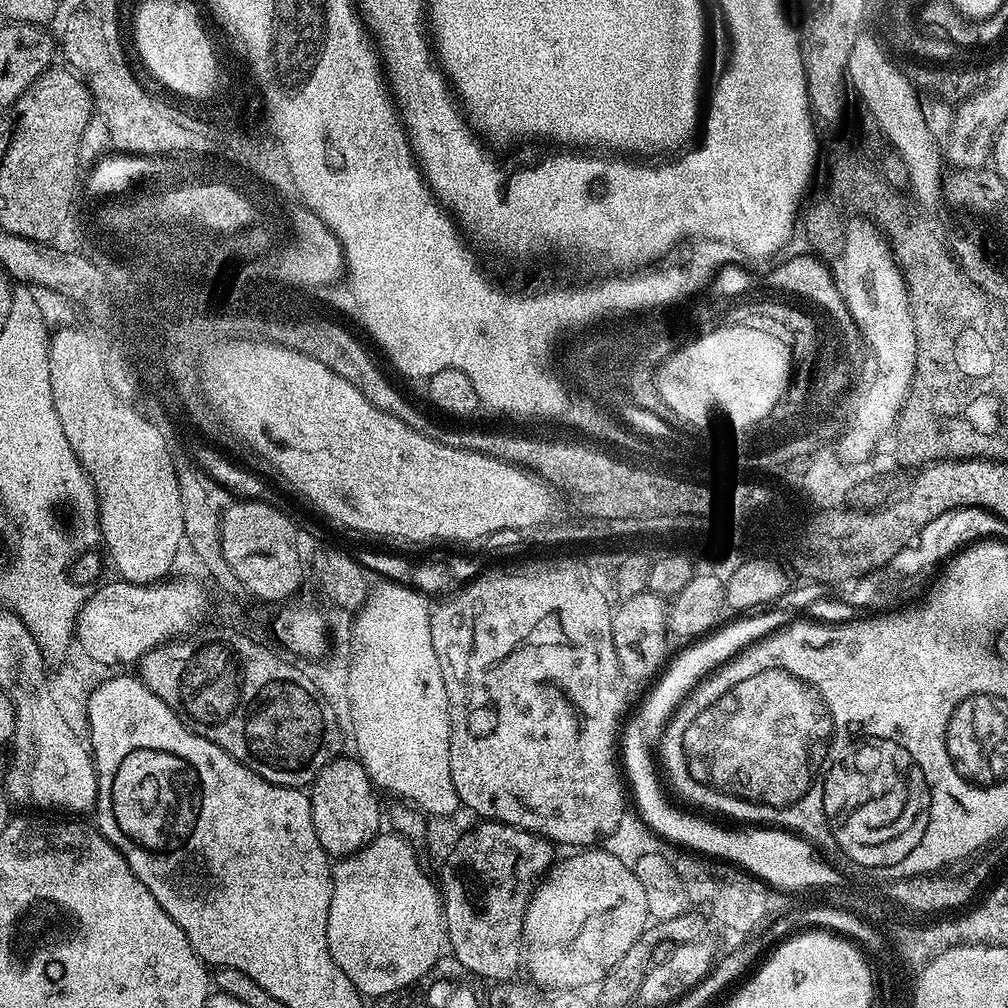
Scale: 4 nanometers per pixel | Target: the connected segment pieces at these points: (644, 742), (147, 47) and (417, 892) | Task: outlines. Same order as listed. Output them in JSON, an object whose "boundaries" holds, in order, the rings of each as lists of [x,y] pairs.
{"boundaries":[[[[772,606],[767,610],[756,610],[751,614],[741,615],[733,624],[721,623],[707,636],[702,636],[681,647],[684,649],[676,657],[673,655],[655,677],[651,685],[653,688],[645,694],[644,701],[636,708],[636,713],[634,708],[631,715],[627,717],[618,740],[618,760],[622,765],[623,775],[630,785],[631,803],[632,800],[636,803],[635,815],[640,816],[649,831],[655,833],[661,840],[672,846],[681,844],[684,847],[681,849],[692,854],[703,854],[705,857],[721,856],[724,860],[733,860],[734,863],[749,868],[754,875],[761,876],[766,883],[782,890],[806,890],[820,886],[834,886],[842,880],[839,869],[822,859],[807,839],[791,831],[772,826],[763,826],[758,832],[728,836],[724,832],[717,831],[716,828],[700,823],[699,820],[688,820],[688,817],[681,816],[680,813],[673,812],[672,808],[666,807],[659,789],[656,788],[655,776],[652,775],[652,765],[656,761],[654,738],[664,735],[664,727],[683,704],[684,699],[700,685],[701,680],[712,675],[720,665],[728,663],[737,652],[743,652],[745,648],[749,648],[759,640],[766,639],[789,620],[787,611]]],[[[139,4],[135,5],[136,17],[132,20],[132,36],[136,39],[136,53],[138,59],[148,68],[150,74],[164,84],[169,93],[177,92],[191,102],[198,102],[201,96],[208,96],[212,92],[213,84],[220,79],[216,75],[216,65],[212,62],[212,52],[208,42],[197,24],[196,16],[188,8],[176,8],[176,4]]],[[[377,834],[369,844],[361,848],[353,856],[343,857],[332,870],[332,897],[330,898],[330,914],[326,922],[326,938],[328,939],[330,954],[334,958],[334,962],[338,962],[338,966],[342,966],[346,978],[350,978],[350,982],[354,982],[354,986],[359,990],[361,997],[364,998],[369,998],[368,996],[384,996],[383,998],[388,998],[393,994],[400,994],[411,988],[436,965],[437,960],[441,959],[442,951],[440,952],[440,947],[443,949],[446,944],[444,905],[433,877],[431,880],[430,877],[424,876],[424,868],[420,865],[419,858],[416,857],[417,849],[409,844],[403,836],[399,834],[384,835]]]]}

